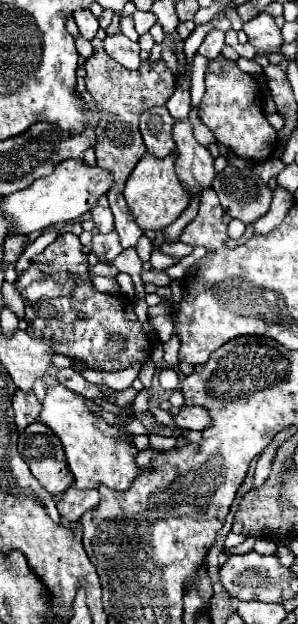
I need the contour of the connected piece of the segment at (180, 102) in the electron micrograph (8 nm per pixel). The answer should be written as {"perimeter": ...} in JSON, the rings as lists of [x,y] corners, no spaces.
{"perimeter":[[[190,66],[186,76],[180,76],[176,82],[176,92],[172,98],[166,102],[168,112],[174,116],[175,120],[186,120],[190,112]]]}

